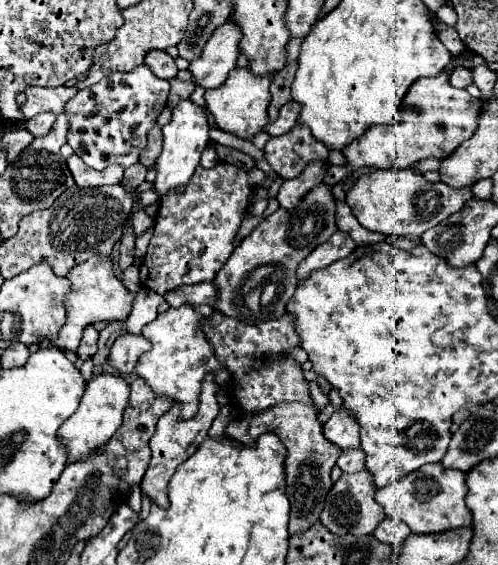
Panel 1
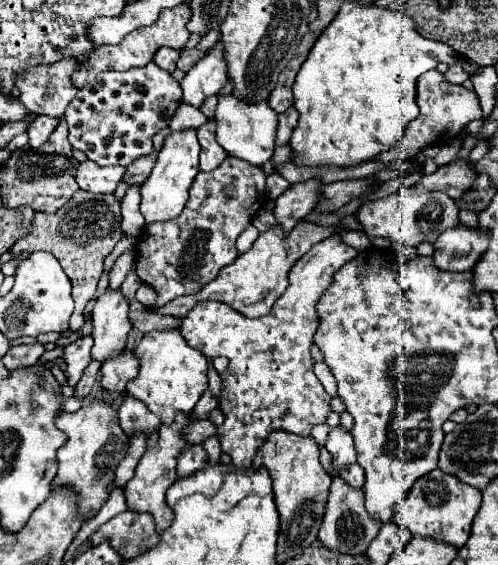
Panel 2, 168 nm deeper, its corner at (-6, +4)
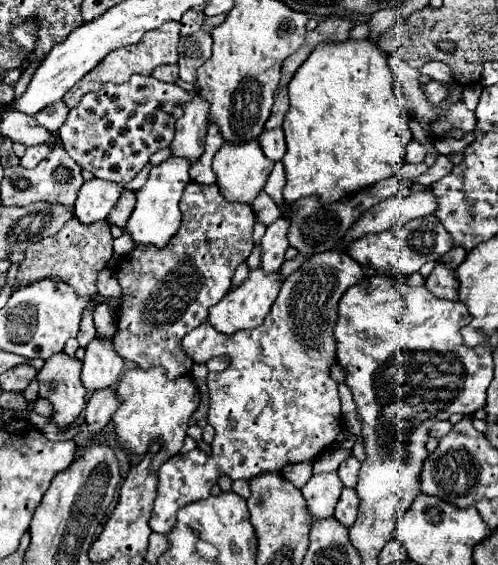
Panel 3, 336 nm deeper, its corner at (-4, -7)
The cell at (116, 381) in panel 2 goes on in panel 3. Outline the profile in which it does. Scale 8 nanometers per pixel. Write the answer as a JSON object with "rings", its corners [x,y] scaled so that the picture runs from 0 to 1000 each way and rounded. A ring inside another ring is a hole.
{"rings":[[[213,685],[201,692],[189,692],[177,706],[177,717],[169,724],[173,731],[173,752],[181,756],[181,766],[197,766],[229,735],[233,727],[233,688]]]}

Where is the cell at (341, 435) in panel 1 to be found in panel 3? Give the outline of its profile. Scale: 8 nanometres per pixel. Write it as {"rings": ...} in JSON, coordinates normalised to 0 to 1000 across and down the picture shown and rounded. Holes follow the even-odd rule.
{"rings":[[[675,834],[622,844],[622,851],[606,862],[606,873],[618,890],[627,919],[655,919],[671,912],[671,894],[683,880],[687,862],[691,858]]]}

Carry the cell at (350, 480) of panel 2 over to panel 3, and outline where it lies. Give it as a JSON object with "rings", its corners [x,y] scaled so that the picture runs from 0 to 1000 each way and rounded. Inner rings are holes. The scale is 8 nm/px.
{"rings":[[[691,862],[687,876],[683,876],[683,887],[675,894],[671,915],[683,926],[691,926],[695,933],[707,933],[707,926],[715,922],[715,912],[719,912],[719,876],[715,876],[711,865]]]}

